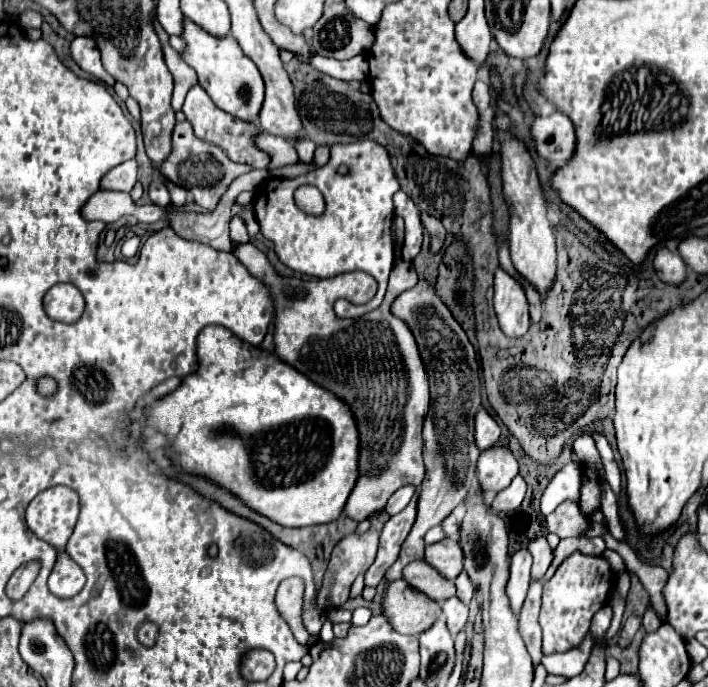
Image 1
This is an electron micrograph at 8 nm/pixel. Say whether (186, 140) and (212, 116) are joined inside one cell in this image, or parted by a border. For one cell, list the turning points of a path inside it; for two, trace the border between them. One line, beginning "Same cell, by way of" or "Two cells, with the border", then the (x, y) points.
Two cells, with the border (186, 120), (195, 128), (194, 133), (196, 137), (216, 144), (222, 151), (225, 151), (225, 154), (228, 154), (232, 161), (245, 163), (253, 168)

